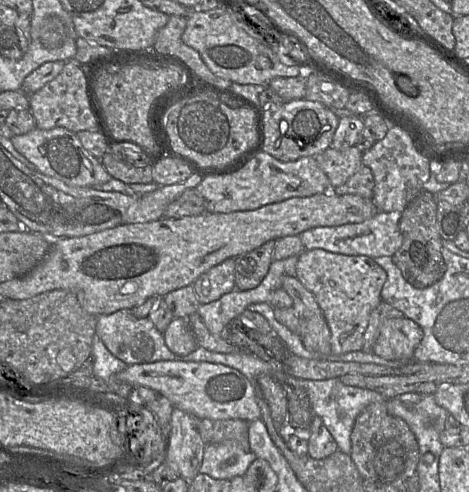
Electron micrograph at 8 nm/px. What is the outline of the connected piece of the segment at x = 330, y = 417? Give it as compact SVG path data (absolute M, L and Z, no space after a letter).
M339 377L322 380L298 378L298 384L299 388L307 393L313 414L321 417L323 423L337 442L338 450L346 454L351 453L351 433L357 416L369 404L387 402L388 400L376 391L346 385L340 381Z

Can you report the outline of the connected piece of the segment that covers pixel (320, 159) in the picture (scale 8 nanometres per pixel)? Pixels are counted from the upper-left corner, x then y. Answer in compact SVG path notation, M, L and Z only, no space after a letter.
M356 146L346 150L329 147L317 154L315 160L329 178L333 189L344 184L362 167L362 154Z

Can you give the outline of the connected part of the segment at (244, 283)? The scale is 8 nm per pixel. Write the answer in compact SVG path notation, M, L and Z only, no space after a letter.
M269 240L259 248L235 258L234 290L251 290L262 282L273 262L275 245L275 240Z

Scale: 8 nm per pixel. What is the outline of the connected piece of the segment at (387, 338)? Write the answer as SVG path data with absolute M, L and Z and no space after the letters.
M407 317L387 320L373 345L373 353L388 360L410 362L423 338L422 328Z

